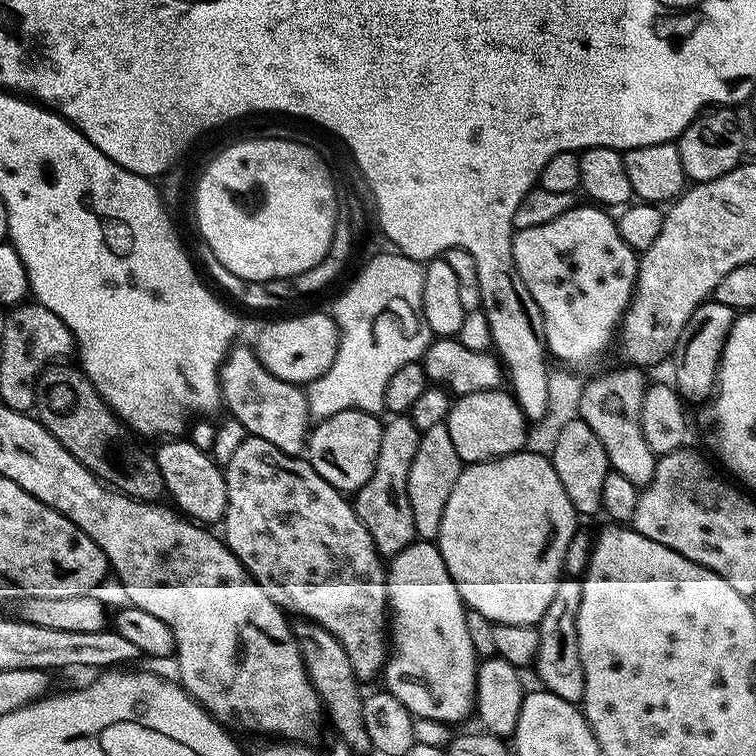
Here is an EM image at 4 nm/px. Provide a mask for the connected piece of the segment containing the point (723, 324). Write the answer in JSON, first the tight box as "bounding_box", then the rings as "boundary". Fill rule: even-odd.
{"bounding_box":[670,299,737,402],"boundary":[[[714,299],[699,304],[694,314],[690,314],[690,322],[686,322],[682,330],[682,338],[676,344],[675,353],[670,360],[670,364],[676,367],[674,387],[685,401],[704,402],[713,395],[720,370],[720,355],[724,352],[724,343],[737,315],[737,309],[722,306]]]}

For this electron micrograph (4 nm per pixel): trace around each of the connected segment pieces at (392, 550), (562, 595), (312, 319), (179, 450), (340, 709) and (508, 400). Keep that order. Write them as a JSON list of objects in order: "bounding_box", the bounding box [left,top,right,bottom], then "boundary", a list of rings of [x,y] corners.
[{"bounding_box":[354,414,420,558],"boundary":[[[396,414],[383,421],[382,446],[378,446],[378,462],[374,474],[354,494],[354,507],[362,526],[370,530],[374,546],[381,557],[391,558],[398,555],[406,546],[417,539],[414,530],[414,510],[410,510],[408,479],[414,454],[418,454],[420,431],[414,426],[411,415]]]},{"bounding_box":[534,578,586,705],"boundary":[[[576,578],[561,579],[558,590],[554,590],[554,598],[550,598],[550,606],[546,606],[546,614],[538,625],[538,654],[534,671],[541,680],[543,691],[552,692],[566,702],[579,705],[584,699],[586,682],[582,670],[582,658],[578,654],[578,606],[582,602],[582,583]]]},{"bounding_box":[256,311,340,386],"boundary":[[[327,311],[308,312],[305,316],[292,316],[289,320],[276,320],[268,324],[256,336],[256,357],[274,374],[291,384],[307,386],[317,380],[334,362],[338,354],[340,329]]]},{"bounding_box":[154,438,228,525],"boundary":[[[168,438],[161,444],[164,445],[162,445],[157,452],[154,452],[154,459],[161,470],[161,476],[165,482],[165,493],[167,493],[169,497],[172,495],[174,500],[172,502],[175,504],[175,507],[179,509],[183,515],[191,518],[193,521],[199,522],[201,525],[219,525],[224,519],[224,511],[228,505],[223,467],[217,464],[209,453],[198,450],[198,446],[194,446],[192,441],[187,438]]]},{"bounding_box":[294,622,373,753],"boundary":[[[311,622],[297,623],[294,628],[296,641],[300,647],[302,654],[302,662],[308,671],[314,690],[320,695],[321,705],[326,706],[326,712],[332,716],[336,716],[336,732],[341,741],[347,744],[352,749],[353,753],[373,751],[372,743],[370,742],[370,734],[366,734],[366,718],[364,717],[364,697],[365,693],[360,692],[362,682],[354,674],[354,666],[350,666],[350,658],[346,658],[346,650],[342,650],[342,644],[338,642],[338,638],[334,638],[334,634],[330,634],[330,630],[326,630],[322,626]]]},{"bounding_box":[446,390,529,465],"boundary":[[[504,390],[475,392],[459,397],[448,411],[446,423],[454,450],[458,450],[458,458],[465,465],[495,460],[497,456],[509,456],[512,452],[521,451],[525,447],[524,439],[528,436],[529,427],[515,396]]]}]

